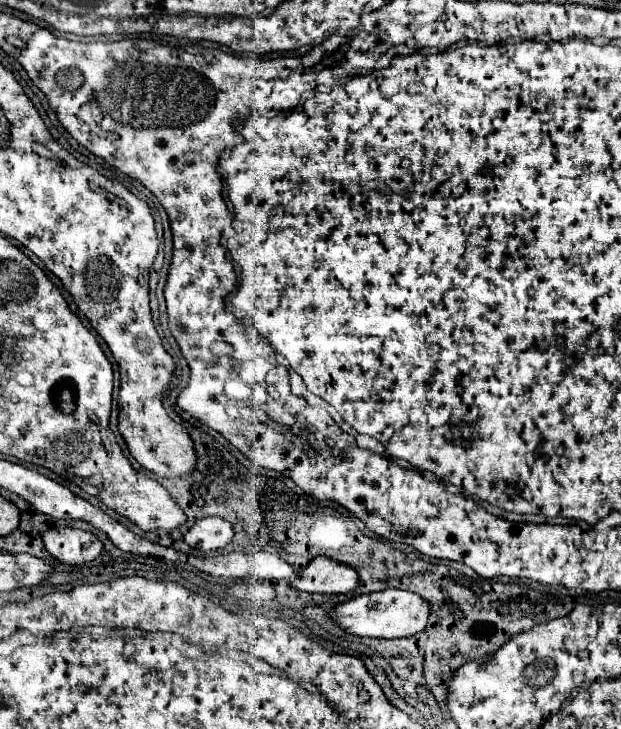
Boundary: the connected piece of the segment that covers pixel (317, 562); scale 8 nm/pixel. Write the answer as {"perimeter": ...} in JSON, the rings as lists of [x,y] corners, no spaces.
{"perimeter":[[[326,556],[310,560],[310,564],[290,582],[292,588],[302,592],[320,592],[320,594],[348,594],[354,592],[360,584],[354,568],[334,562]]]}

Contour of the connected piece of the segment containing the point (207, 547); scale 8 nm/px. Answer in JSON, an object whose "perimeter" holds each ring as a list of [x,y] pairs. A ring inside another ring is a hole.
{"perimeter":[[[208,516],[208,518],[198,520],[184,534],[184,540],[186,540],[186,544],[190,544],[194,548],[200,548],[204,552],[212,552],[212,550],[220,550],[226,544],[230,544],[232,536],[234,536],[234,530],[224,518]]]}

